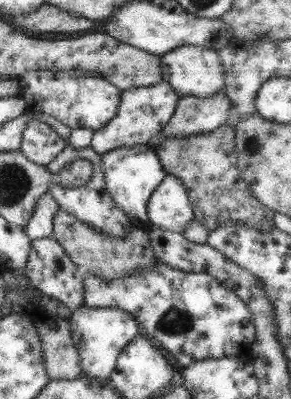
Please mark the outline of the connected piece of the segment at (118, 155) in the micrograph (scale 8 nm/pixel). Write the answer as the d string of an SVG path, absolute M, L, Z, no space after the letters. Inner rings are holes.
M138 144L133 147L111 149L102 155L104 164L105 186L110 197L115 201L134 228L148 230L153 226L147 214L147 203L152 192L168 175L157 156L148 144Z

